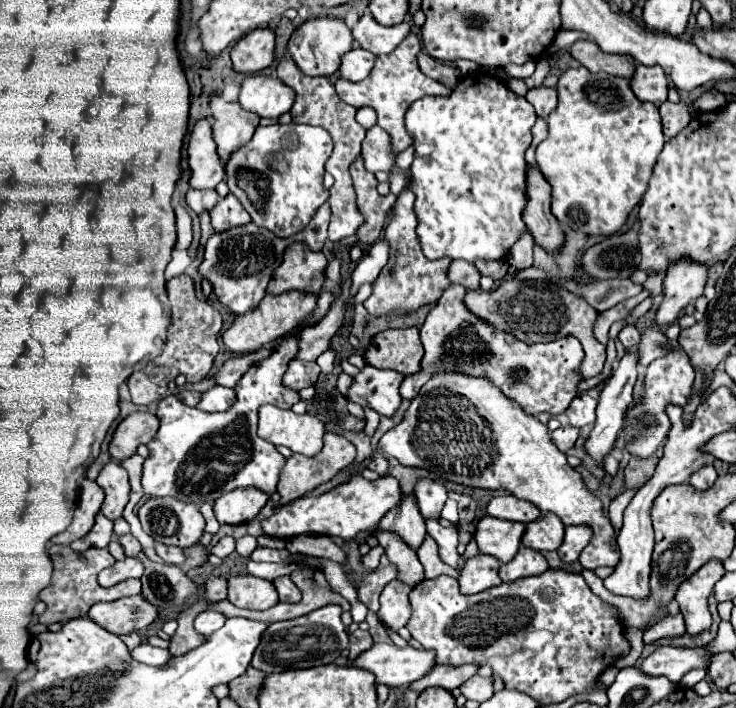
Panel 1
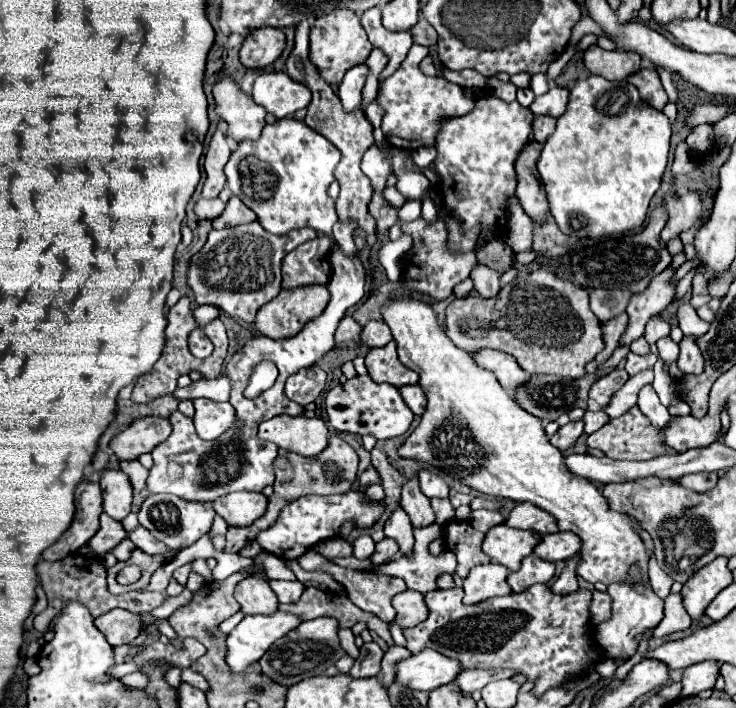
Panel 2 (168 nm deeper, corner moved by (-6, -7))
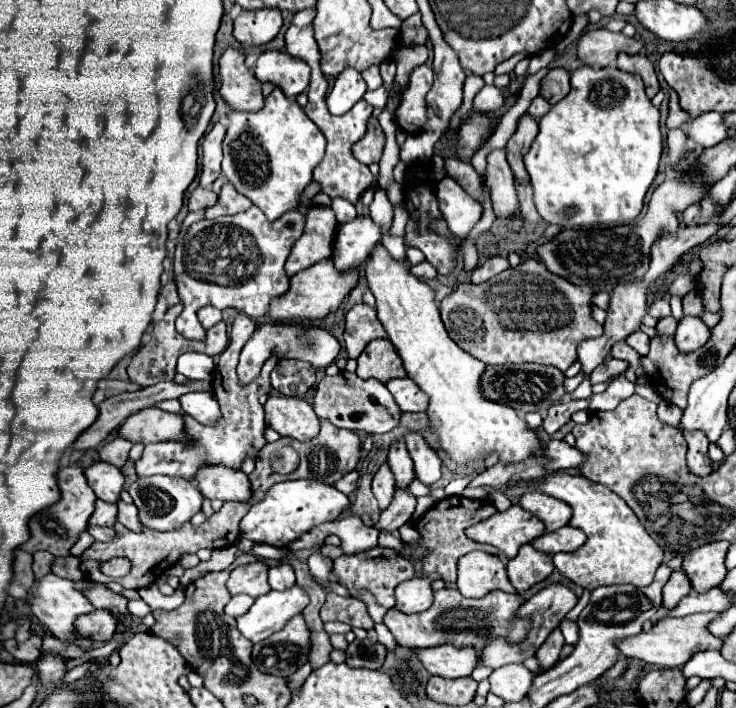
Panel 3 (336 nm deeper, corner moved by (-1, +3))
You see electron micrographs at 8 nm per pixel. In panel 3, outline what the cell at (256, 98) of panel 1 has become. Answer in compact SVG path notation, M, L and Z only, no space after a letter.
M275 50L261 54L255 64L255 78L261 84L271 82L275 88L287 92L289 98L301 94L309 86L309 74L311 70L303 60Z

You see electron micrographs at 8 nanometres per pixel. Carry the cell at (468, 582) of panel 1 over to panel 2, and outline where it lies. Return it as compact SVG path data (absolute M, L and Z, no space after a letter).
M496 562L488 566L476 566L464 578L464 604L478 604L482 600L510 594L510 586L506 582L508 568Z

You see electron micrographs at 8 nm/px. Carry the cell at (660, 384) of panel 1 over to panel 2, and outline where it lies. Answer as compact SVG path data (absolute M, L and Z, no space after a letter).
M684 336L680 340L680 356L678 356L678 368L682 374L700 374L704 368L702 352L696 344L696 336Z

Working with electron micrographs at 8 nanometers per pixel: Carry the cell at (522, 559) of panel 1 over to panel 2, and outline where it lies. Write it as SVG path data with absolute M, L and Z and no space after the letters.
M530 554L522 560L520 570L508 574L508 584L514 592L524 592L532 584L546 584L554 576L554 564L538 558L536 554Z

